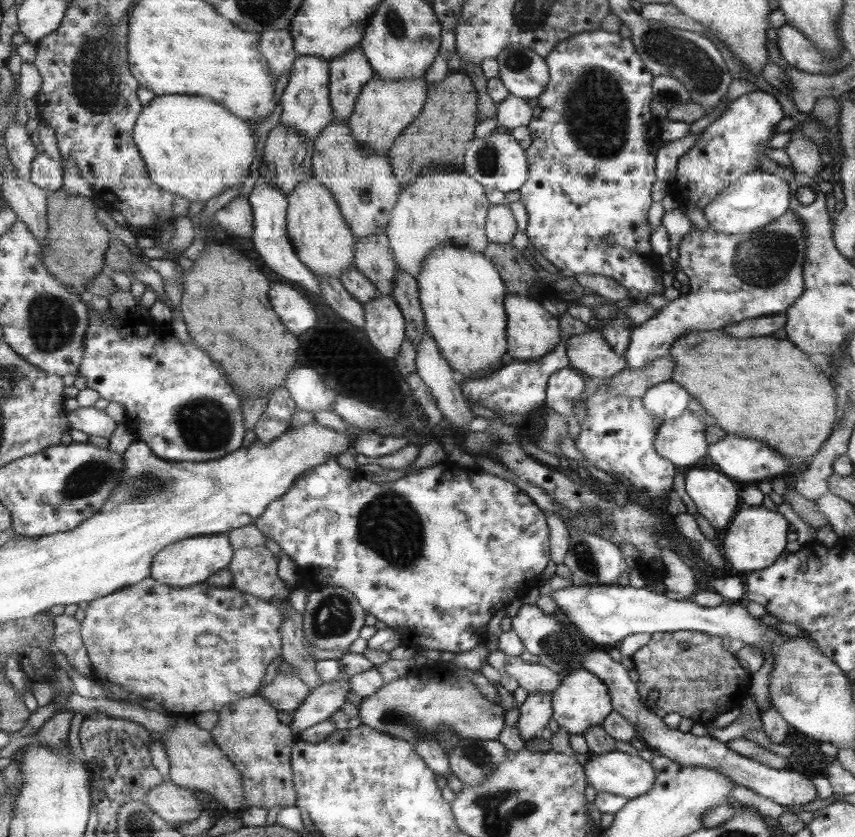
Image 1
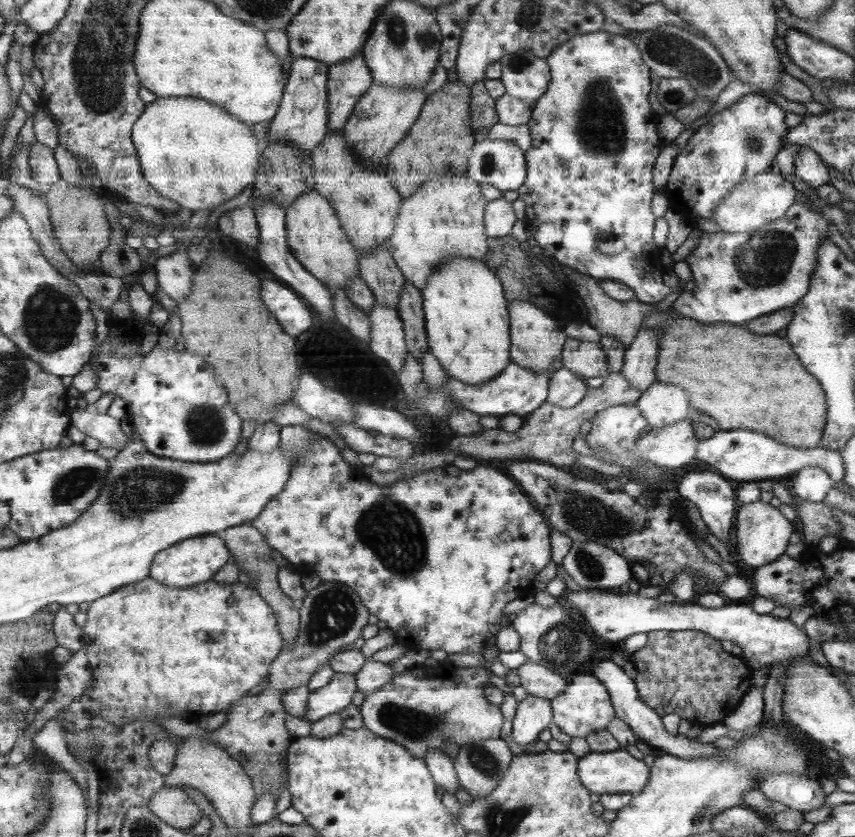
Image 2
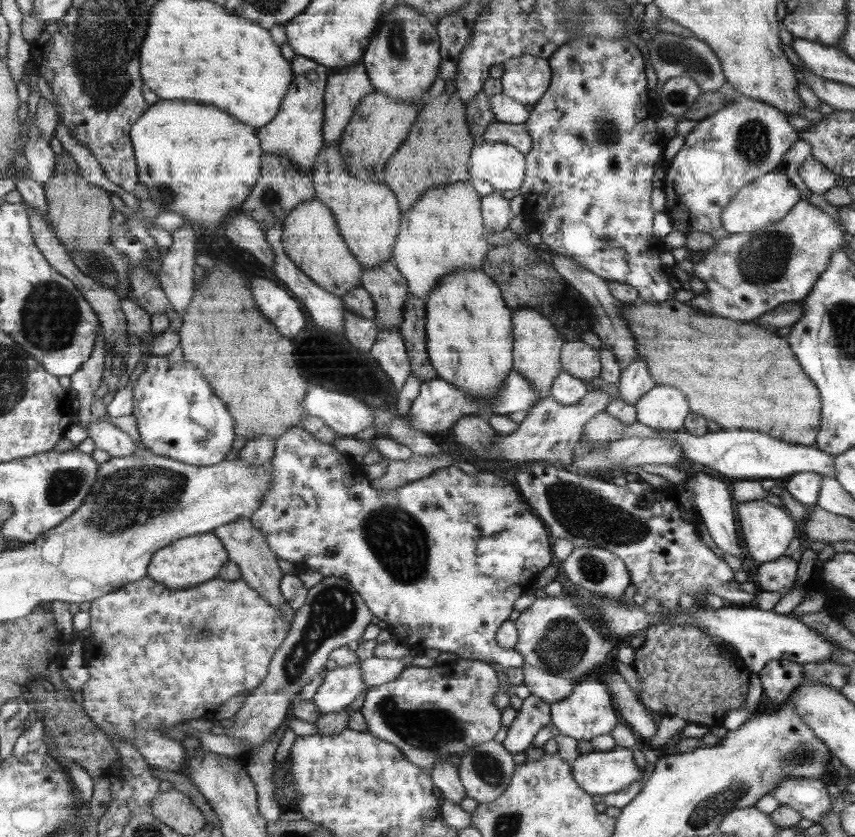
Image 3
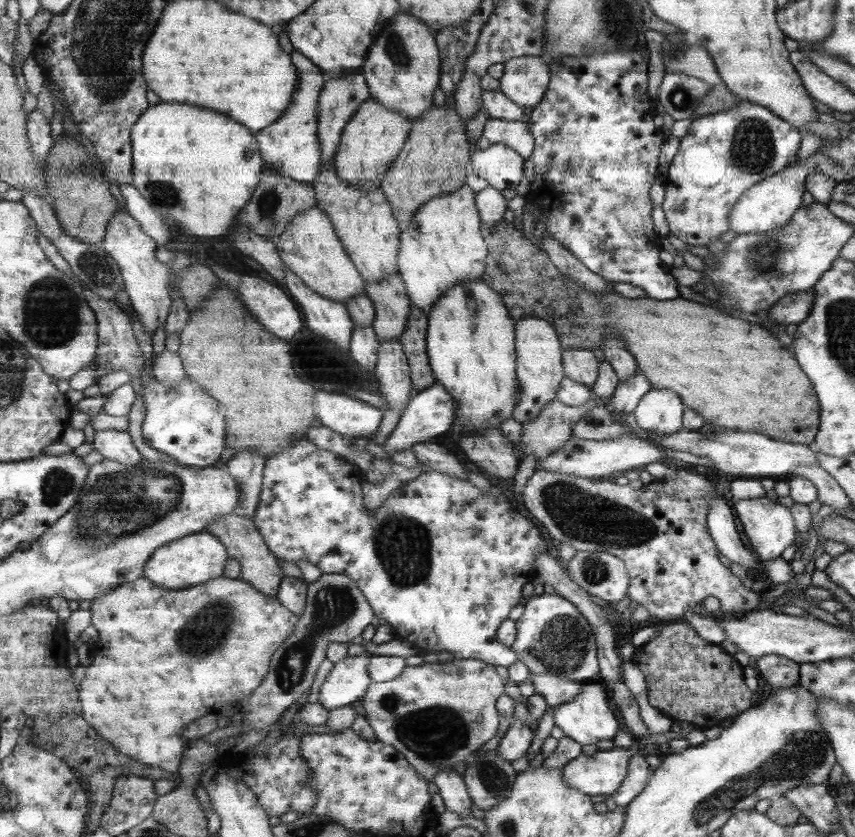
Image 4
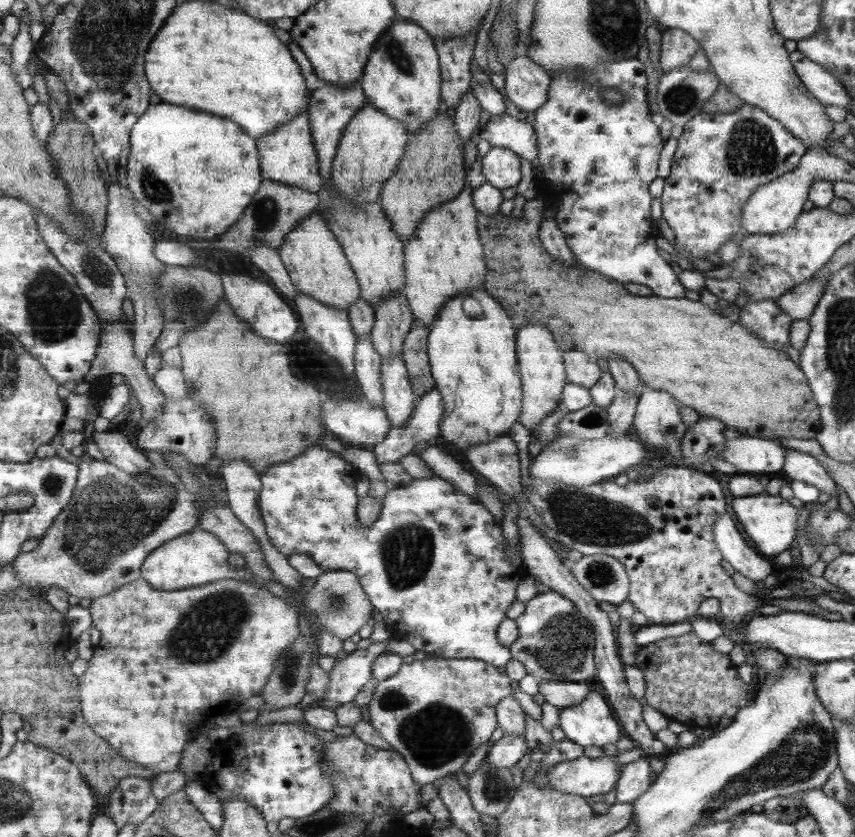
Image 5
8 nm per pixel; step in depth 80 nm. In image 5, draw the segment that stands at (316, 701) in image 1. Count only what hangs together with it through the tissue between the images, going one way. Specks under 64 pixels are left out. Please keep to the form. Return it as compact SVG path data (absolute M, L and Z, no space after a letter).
M370 642L366 649L354 650L343 660L335 663L330 671L332 682L325 701L335 701L340 705L355 702L355 696L374 678L374 662L387 652L387 642Z

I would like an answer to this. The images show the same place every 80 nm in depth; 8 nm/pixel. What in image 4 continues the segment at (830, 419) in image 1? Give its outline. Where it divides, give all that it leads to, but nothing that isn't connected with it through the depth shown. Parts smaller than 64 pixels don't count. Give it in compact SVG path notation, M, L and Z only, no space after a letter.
M527 198L521 209L525 232L523 228L517 230L514 225L505 224L507 232L503 234L503 219L499 219L497 224L491 226L482 223L484 238L489 248L488 269L483 281L492 286L497 295L504 300L509 316L517 320L529 316L545 318L545 322L551 322L553 327L557 322L557 335L563 351L567 349L591 351L594 346L600 346L606 334L616 334L626 352L633 357L636 369L652 384L652 389L675 392L685 407L694 410L709 425L716 424L739 432L759 433L773 440L800 445L809 445L815 440L816 433L819 432L820 409L811 380L801 371L795 354L790 349L785 349L769 331L755 323L732 318L716 308L684 298L657 301L641 297L633 300L621 298L610 286L599 296L591 294L589 290L583 290L581 285L577 286L573 279L560 274L552 262L547 260L545 252L533 246L531 240L523 236L523 234L532 235L534 225L540 217L537 202L531 202Z

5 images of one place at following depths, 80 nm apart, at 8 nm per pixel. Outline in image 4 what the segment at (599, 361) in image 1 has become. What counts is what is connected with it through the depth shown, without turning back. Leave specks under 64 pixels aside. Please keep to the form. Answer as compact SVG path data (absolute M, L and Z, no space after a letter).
M567 349L563 351L564 377L590 387L598 376L598 359L589 350Z

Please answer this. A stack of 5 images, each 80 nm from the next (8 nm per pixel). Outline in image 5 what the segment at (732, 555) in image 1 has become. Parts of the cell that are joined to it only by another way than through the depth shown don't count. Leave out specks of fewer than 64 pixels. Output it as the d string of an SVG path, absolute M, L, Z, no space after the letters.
M761 493L748 497L733 498L730 508L746 536L749 537L751 546L766 557L771 556L771 554L775 556L783 550L787 550L789 544L793 542L799 510L793 508L787 500L783 500L779 495L771 496L767 493Z

